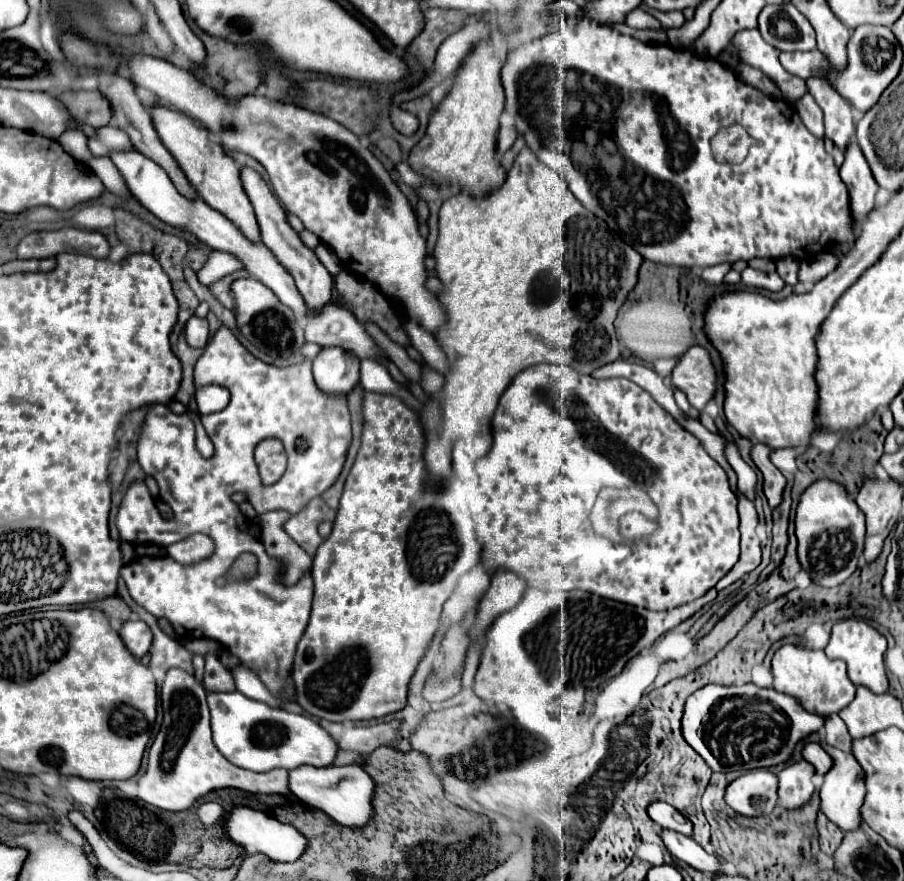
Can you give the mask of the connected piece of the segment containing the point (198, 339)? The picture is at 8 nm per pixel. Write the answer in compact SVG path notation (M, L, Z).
M191 317L187 321L185 327L185 337L187 337L187 345L195 347L195 349L203 349L209 341L209 325L207 319L199 319L199 317Z

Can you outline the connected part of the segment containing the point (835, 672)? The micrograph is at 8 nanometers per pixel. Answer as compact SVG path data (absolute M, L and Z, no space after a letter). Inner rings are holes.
M783 645L773 655L773 689L795 697L809 713L829 717L847 707L855 697L855 683L847 675L847 665L841 659L829 659L823 649L811 651L799 645Z

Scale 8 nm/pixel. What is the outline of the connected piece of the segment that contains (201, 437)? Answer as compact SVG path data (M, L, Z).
M187 411L191 416L195 425L195 444L196 448L204 458L209 458L214 453L214 447L212 441L209 439L204 427L201 424L200 416L191 411Z

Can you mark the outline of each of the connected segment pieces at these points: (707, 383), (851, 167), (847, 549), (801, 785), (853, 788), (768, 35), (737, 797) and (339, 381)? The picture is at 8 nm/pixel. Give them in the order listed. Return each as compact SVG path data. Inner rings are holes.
M689 347L677 359L677 365L669 373L669 381L687 395L695 409L703 411L715 391L715 369L707 351L703 347Z
M855 141L845 147L845 161L841 165L841 177L851 189L851 211L857 211L857 223L875 207L873 199L877 193L877 181L869 169L869 163Z
M819 479L801 493L795 517L795 535L799 541L797 553L801 567L807 571L809 561L811 579L823 587L835 587L859 565L865 545L865 515L859 511L859 505L851 501L843 483Z
M807 761L787 765L779 773L779 803L787 809L801 807L803 803L807 803L815 791L813 775L815 767L811 767L811 763Z
M821 743L821 747L825 749L825 753L833 761L831 769L825 775L821 793L819 793L821 795L821 809L839 829L851 831L851 829L859 827L859 821L861 821L859 809L863 805L863 795L865 795L865 771L851 753L845 753L845 751L837 749L837 747L829 747L825 743Z
M793 3L765 5L759 13L757 27L763 39L779 51L815 49L815 29Z
M753 769L727 785L725 799L741 815L769 815L777 807L777 775L769 769Z
M321 347L313 359L313 377L327 393L349 393L359 383L359 357L343 347Z

